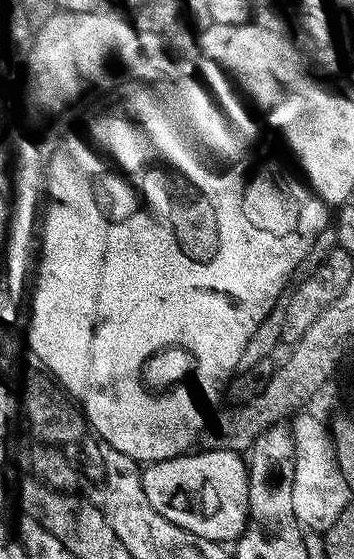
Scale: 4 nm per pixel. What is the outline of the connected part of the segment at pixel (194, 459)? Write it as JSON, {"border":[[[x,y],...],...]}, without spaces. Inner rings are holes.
{"border":[[[209,448],[209,452],[193,451],[149,463],[140,474],[142,486],[150,506],[174,526],[182,526],[198,538],[235,542],[248,524],[248,465],[241,453]]]}

